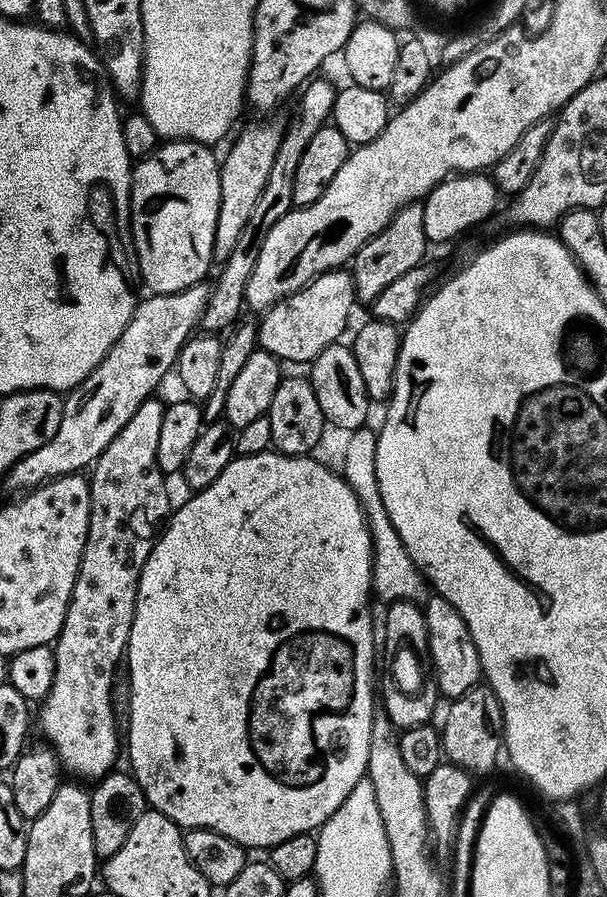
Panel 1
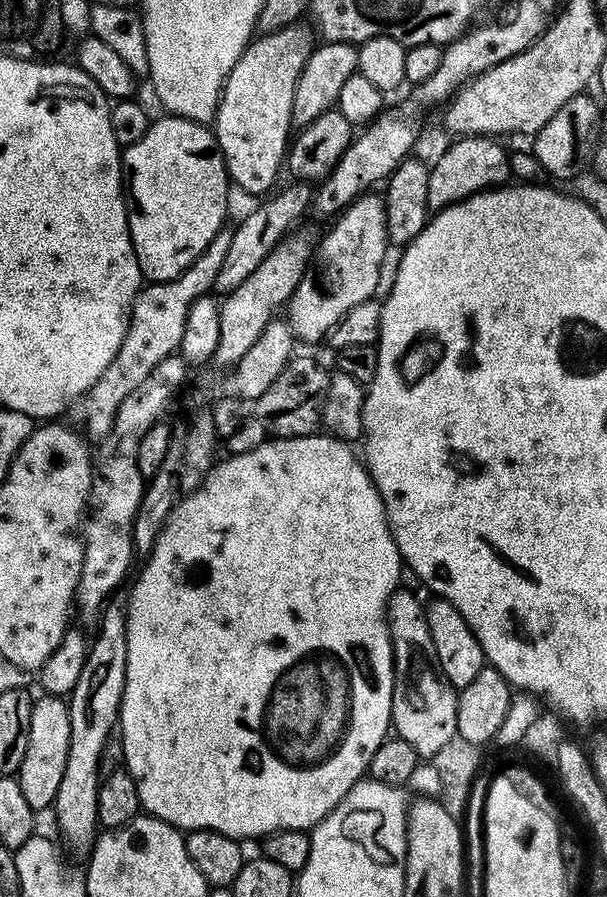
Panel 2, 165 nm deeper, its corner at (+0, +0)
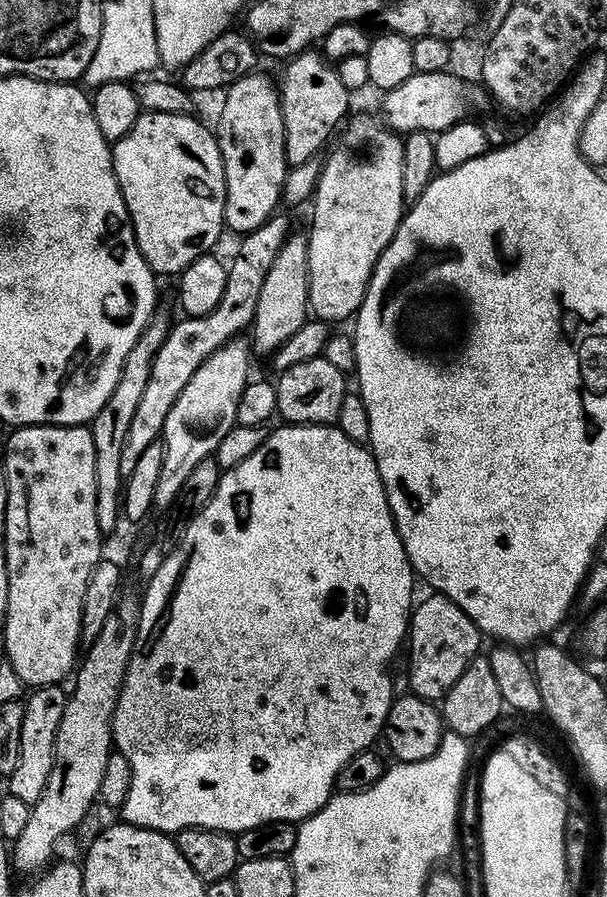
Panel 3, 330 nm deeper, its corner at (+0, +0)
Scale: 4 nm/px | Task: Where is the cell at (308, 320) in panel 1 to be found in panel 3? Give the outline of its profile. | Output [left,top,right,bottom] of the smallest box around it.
[306,115,406,322]

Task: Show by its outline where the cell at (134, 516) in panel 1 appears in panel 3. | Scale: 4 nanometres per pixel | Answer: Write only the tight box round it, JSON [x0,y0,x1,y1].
[122,214,290,478]

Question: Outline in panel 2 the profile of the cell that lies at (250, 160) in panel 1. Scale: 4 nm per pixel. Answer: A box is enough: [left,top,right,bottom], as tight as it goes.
[86,230,231,441]

